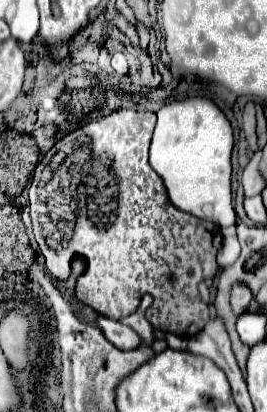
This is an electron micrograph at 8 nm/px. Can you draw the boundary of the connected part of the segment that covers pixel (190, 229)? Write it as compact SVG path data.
M116 110L96 122L86 124L90 156L94 164L98 164L96 190L88 192L88 210L90 216L82 216L78 212L78 228L76 228L76 256L82 256L86 262L86 270L76 280L76 298L94 308L98 314L122 320L136 312L144 294L152 294L154 302L146 310L146 320L162 332L174 332L178 336L198 334L208 320L208 306L200 300L198 284L214 278L218 272L214 248L214 264L212 264L212 244L218 234L218 226L200 220L192 214L178 210L170 204L168 192L162 184L162 178L148 164L148 146L152 138L152 130L156 124L154 112L136 112L136 110Z

